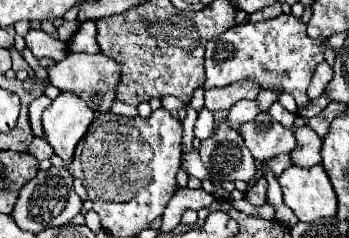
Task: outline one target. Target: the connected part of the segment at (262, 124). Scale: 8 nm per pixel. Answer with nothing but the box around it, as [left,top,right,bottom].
[238,113,294,163]

